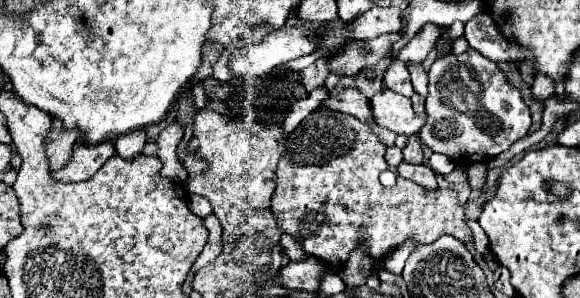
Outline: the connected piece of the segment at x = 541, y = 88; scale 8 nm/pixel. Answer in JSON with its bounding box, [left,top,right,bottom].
[531,74,555,101]

